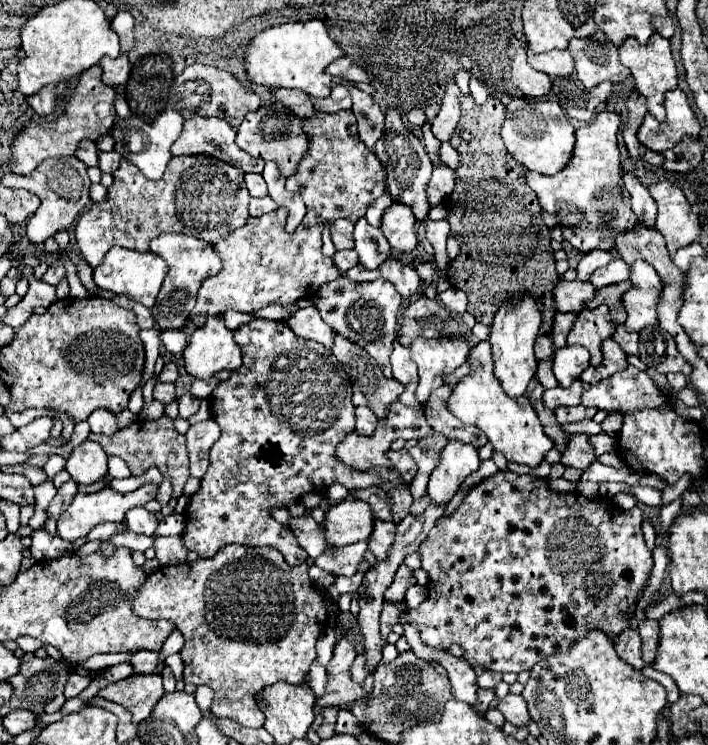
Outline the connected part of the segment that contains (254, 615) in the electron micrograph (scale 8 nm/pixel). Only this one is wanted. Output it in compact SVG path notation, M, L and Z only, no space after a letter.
M227 545L211 559L155 569L137 591L133 611L145 619L173 621L185 637L185 647L181 649L185 683L209 685L215 691L211 707L215 717L227 717L255 729L263 727L263 713L257 709L255 695L277 681L295 685L303 681L315 661L315 643L329 617L323 593L309 579L307 563L291 567L277 549L247 545Z

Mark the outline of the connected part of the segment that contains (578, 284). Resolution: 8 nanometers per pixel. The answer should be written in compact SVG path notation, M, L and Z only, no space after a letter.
M559 281L555 285L553 297L555 297L555 305L559 313L579 313L587 301L591 301L591 297L595 297L595 287L591 283L583 283L583 281Z

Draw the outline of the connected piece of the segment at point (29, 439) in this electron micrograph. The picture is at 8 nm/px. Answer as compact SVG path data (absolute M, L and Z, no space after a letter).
M39 417L33 423L15 429L11 435L3 437L1 445L5 451L27 451L51 437L53 419L51 417Z

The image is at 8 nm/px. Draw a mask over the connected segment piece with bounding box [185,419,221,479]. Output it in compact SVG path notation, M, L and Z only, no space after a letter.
M213 419L195 423L187 431L187 449L189 449L189 461L191 461L191 475L201 479L209 465L209 449L219 439L221 431L219 425Z

